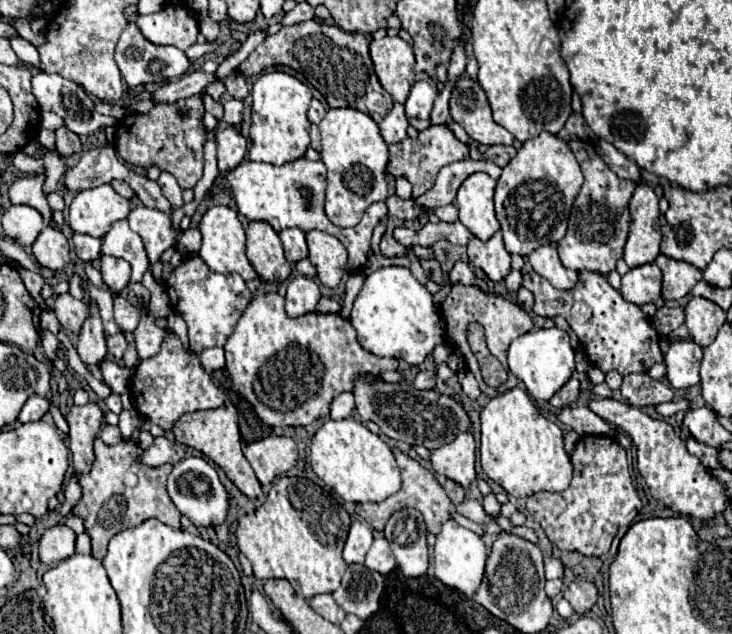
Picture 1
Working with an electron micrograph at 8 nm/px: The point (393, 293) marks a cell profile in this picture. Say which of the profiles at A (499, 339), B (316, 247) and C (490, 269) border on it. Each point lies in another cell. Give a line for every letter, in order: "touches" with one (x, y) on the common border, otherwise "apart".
A: touches (442, 323)
B: apart
C: apart

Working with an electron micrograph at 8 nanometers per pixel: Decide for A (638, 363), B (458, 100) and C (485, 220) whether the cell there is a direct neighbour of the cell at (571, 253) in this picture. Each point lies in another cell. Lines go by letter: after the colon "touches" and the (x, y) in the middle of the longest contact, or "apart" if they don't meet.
A: touches (593, 271)
B: apart
C: apart

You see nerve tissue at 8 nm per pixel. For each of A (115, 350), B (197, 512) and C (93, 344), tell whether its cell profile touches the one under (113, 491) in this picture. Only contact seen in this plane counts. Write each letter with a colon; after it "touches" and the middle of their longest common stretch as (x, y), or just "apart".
A: apart
B: touches (169, 496)
C: apart

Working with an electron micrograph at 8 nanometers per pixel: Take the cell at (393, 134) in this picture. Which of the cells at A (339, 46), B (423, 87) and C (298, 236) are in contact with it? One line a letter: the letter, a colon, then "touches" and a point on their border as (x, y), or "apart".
A: touches (388, 112)
B: touches (405, 111)
C: apart

